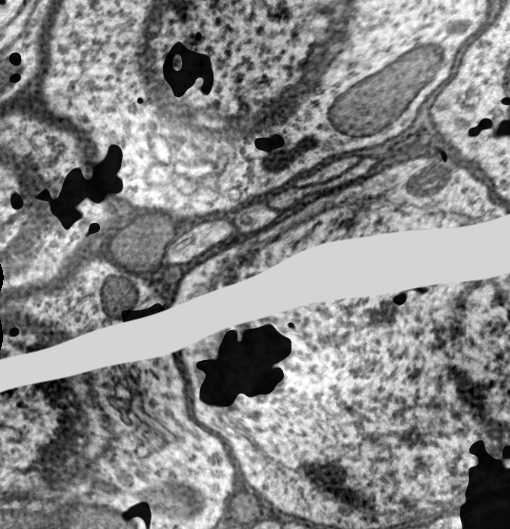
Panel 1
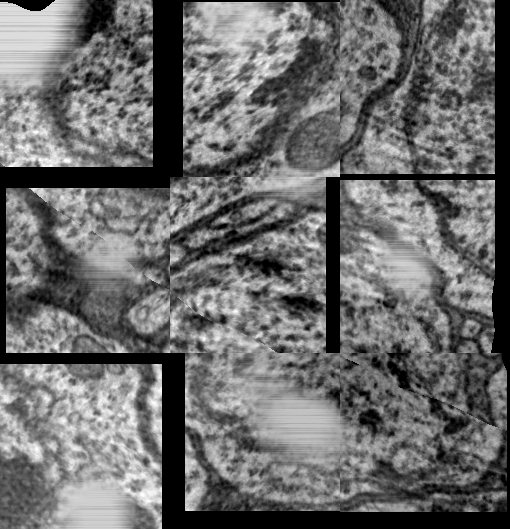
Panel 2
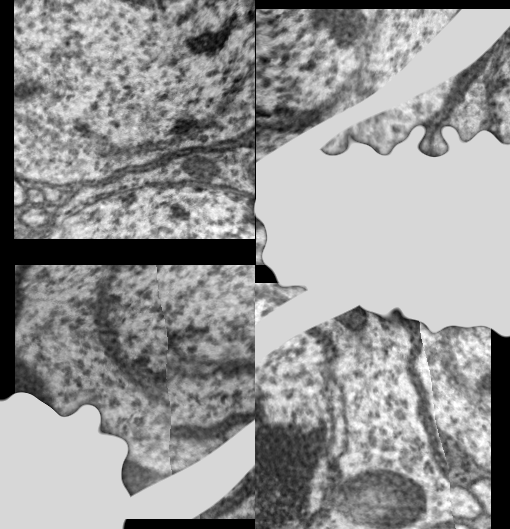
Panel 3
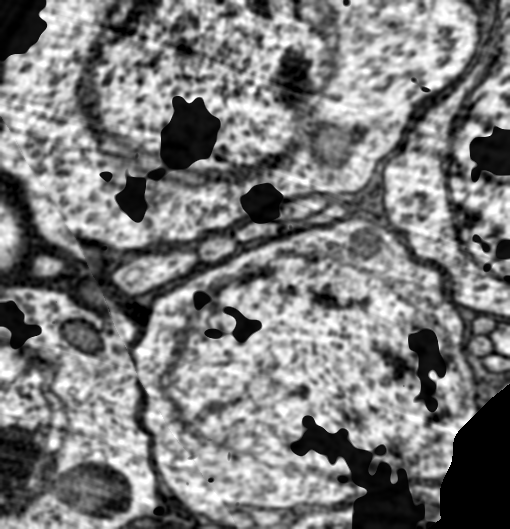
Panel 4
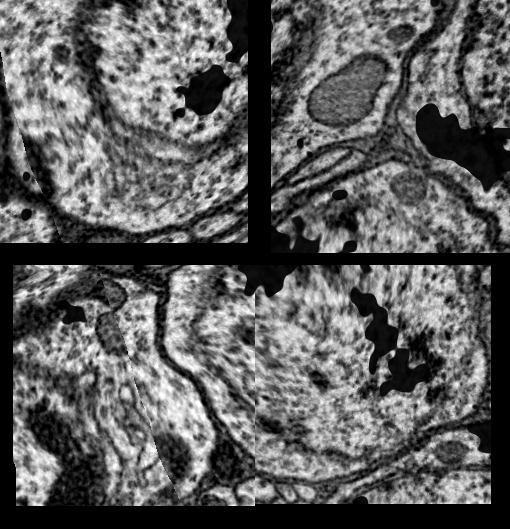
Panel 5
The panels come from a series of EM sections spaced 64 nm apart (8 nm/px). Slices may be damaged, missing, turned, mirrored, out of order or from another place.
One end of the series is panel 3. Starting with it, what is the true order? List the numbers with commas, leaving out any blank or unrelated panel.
3, 4, 2, 5, 1

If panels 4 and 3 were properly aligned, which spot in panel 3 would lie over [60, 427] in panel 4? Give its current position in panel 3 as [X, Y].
[334, 428]

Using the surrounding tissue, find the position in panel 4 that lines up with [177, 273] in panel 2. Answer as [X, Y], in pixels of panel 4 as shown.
[227, 263]

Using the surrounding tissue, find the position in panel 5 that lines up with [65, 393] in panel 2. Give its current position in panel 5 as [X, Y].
[107, 369]

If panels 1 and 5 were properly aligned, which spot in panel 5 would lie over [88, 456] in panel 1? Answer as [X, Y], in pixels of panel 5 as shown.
[94, 492]

